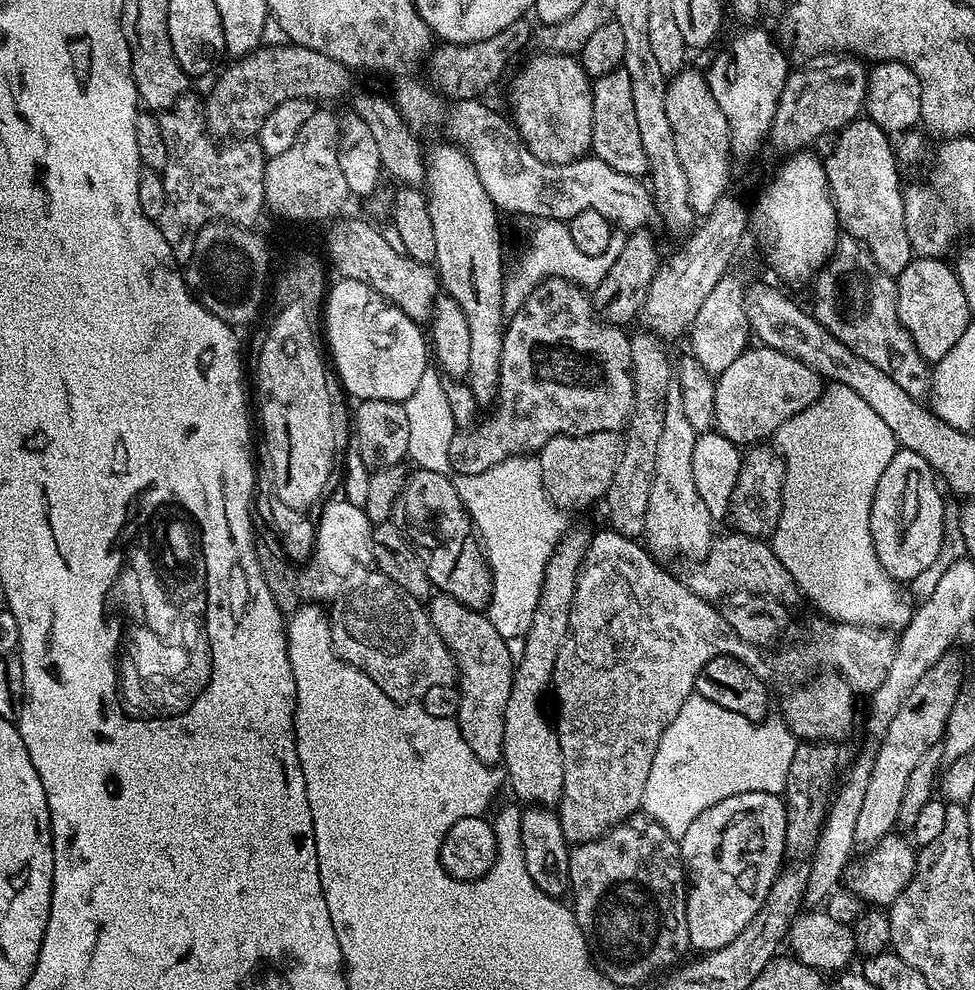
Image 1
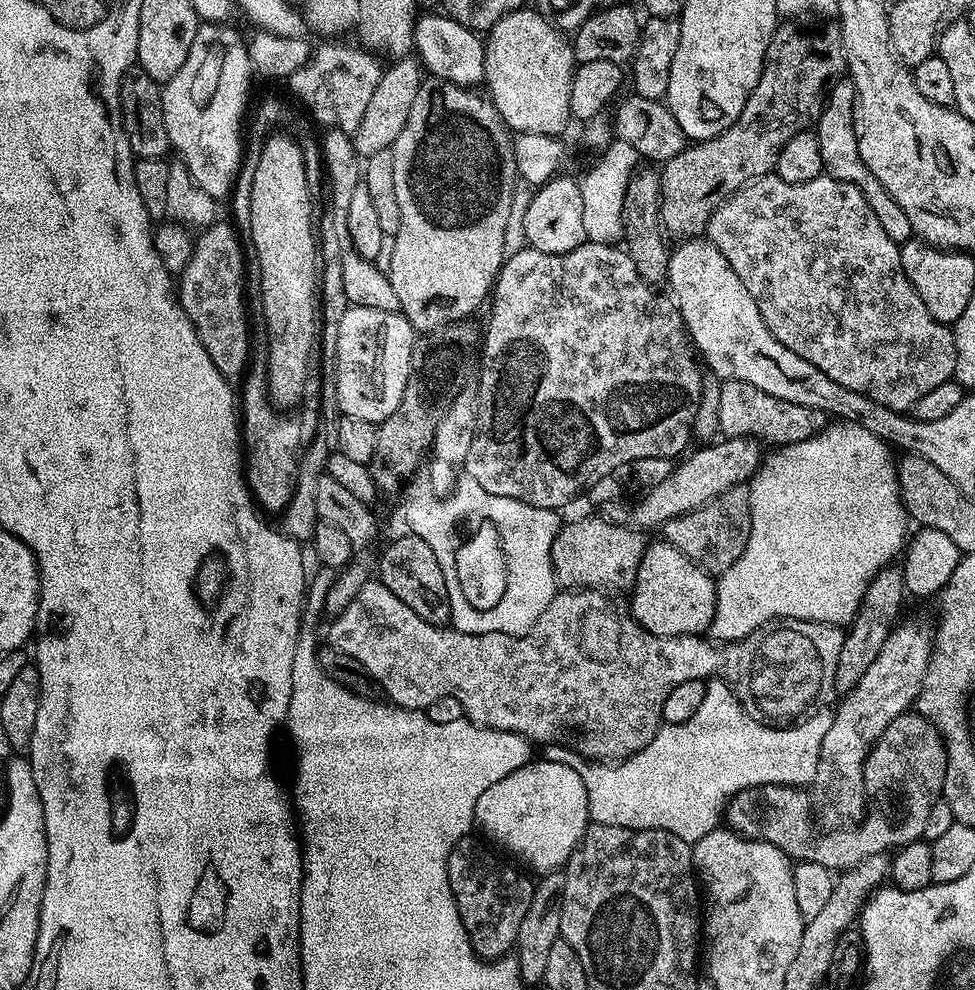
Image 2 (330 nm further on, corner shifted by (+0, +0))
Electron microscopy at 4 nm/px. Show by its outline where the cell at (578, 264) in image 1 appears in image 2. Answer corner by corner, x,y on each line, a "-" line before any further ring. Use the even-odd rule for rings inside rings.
613,139
599,156
600,161
585,174
584,180
579,181
582,190
582,222
591,243
612,244
621,239
624,231
624,199
630,178
638,167
638,157
630,142
618,139

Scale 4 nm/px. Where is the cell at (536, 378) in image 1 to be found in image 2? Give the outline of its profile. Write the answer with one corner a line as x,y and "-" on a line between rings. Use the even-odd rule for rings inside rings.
586,242
566,254
546,254
537,248
524,246
505,259
490,293
492,313
488,316
488,328
486,324
482,332
482,351
478,356
480,388
478,387
476,433
462,465
463,471
474,478
482,490
495,496
533,504
535,508
560,510
563,509
563,504
570,503
579,492
580,495
587,493
594,482
598,482
598,478
619,473
623,464
632,466
642,458
659,456
676,458
685,451
683,448
687,446
688,440
693,439
692,423
700,405
702,368
694,355
679,308
667,295
659,296
656,292
659,291
640,277
627,251
612,244

